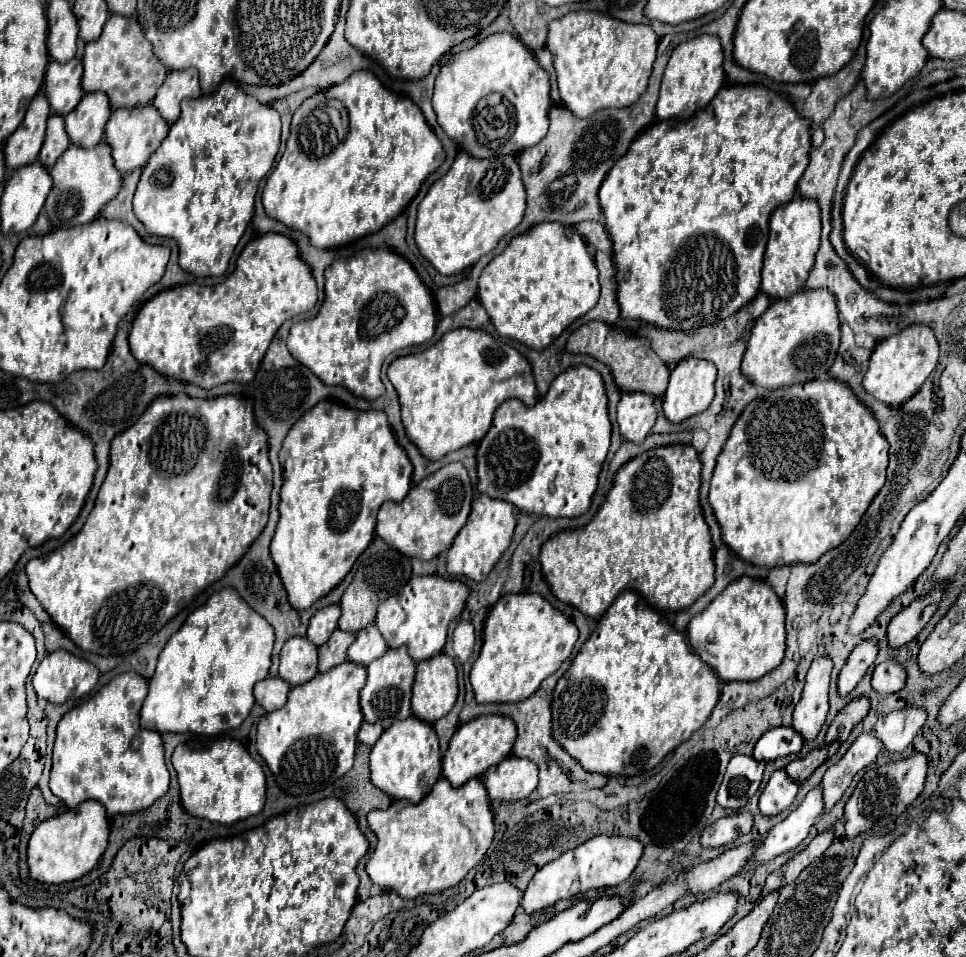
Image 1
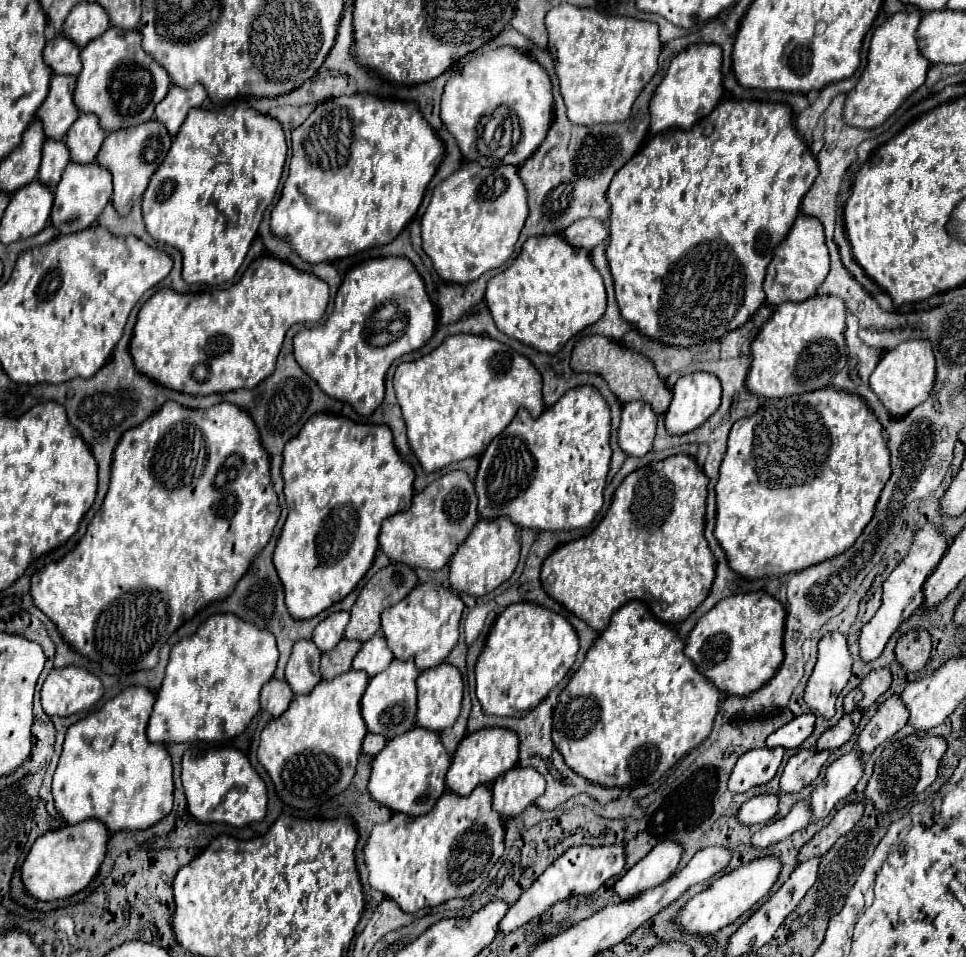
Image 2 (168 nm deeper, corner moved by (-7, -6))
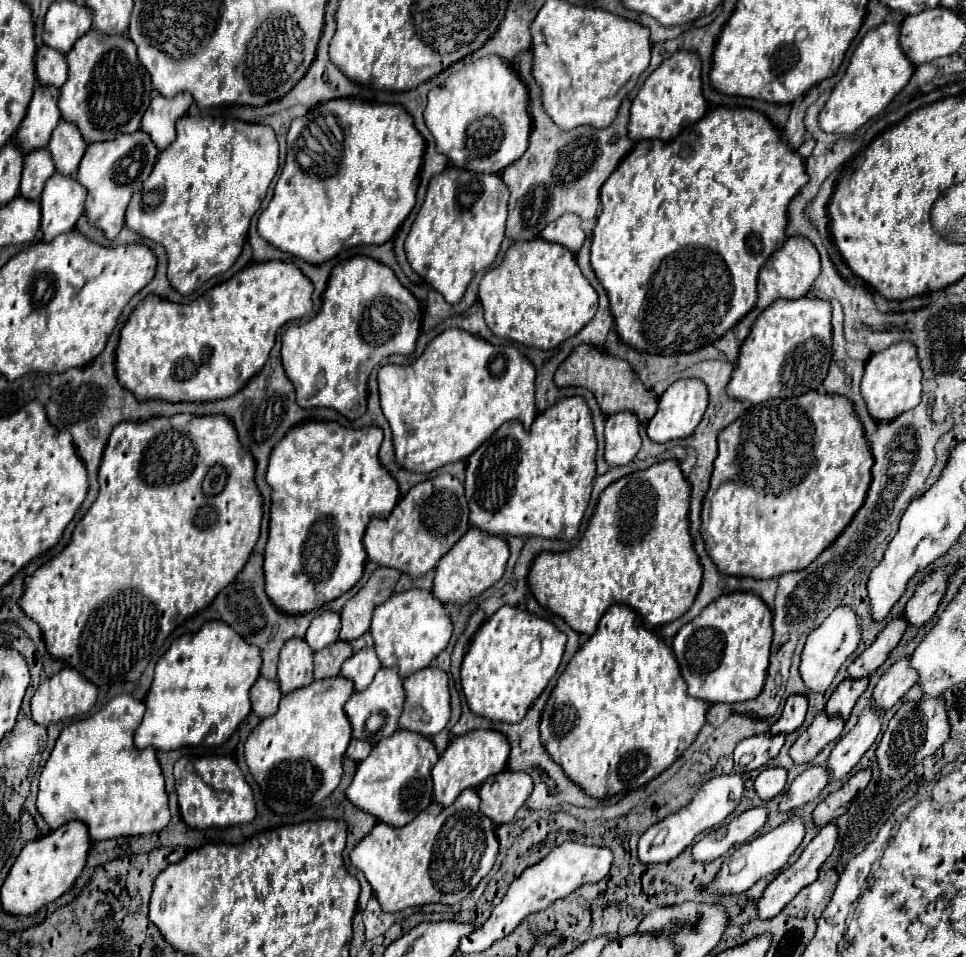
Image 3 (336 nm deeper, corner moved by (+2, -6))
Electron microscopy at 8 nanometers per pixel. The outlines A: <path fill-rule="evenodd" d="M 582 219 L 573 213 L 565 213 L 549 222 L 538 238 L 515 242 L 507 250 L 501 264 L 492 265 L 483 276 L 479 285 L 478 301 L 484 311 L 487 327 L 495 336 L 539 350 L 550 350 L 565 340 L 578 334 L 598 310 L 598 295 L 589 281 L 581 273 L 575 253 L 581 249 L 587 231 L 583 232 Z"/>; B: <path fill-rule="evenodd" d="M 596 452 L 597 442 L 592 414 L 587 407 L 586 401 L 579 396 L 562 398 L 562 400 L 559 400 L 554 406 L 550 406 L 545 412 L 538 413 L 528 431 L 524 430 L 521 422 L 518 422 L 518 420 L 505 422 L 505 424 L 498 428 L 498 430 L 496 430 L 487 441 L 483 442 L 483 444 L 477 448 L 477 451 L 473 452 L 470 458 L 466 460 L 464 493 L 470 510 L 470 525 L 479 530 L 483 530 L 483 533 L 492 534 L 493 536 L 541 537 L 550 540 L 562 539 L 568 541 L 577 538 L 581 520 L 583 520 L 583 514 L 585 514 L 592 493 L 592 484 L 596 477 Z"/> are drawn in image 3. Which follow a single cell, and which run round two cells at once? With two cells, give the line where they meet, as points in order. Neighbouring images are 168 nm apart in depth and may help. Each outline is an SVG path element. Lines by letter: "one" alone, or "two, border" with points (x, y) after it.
A: two, border (540, 237), (547, 241), (564, 245), (574, 253)
B: one

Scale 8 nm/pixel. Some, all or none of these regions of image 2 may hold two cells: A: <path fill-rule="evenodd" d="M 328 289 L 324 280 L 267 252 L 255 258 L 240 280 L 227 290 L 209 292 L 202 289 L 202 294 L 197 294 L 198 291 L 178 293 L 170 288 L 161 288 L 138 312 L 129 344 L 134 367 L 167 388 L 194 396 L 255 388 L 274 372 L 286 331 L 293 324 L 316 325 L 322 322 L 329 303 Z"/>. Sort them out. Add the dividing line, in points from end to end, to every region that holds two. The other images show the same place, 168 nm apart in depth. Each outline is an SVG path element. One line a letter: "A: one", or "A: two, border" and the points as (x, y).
A: one

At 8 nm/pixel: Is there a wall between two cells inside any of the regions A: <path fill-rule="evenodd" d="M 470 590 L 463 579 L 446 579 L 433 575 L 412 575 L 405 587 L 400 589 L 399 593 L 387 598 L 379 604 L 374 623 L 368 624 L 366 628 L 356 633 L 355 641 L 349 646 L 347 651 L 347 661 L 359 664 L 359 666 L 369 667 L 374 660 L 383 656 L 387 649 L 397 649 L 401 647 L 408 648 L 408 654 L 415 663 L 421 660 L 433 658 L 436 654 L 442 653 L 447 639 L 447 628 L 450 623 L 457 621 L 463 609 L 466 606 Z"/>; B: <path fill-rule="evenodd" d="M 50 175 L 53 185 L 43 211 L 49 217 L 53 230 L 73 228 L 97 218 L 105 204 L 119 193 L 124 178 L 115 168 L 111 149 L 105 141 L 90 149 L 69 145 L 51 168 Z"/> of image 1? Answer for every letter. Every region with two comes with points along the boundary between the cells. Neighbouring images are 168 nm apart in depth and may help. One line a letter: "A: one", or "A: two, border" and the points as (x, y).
A: two, border (375, 623), (382, 636), (388, 648)
B: one

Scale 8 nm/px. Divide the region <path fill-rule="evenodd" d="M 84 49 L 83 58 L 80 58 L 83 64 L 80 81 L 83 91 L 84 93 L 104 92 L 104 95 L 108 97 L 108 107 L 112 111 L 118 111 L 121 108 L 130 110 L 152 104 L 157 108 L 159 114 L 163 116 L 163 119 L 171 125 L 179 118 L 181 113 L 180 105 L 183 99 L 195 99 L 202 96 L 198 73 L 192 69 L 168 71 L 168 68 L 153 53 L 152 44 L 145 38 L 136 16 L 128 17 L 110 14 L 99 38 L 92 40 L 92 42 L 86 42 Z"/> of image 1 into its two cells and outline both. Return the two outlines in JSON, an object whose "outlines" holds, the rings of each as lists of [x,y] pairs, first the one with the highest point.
{"outlines":[[[[110,14],[99,38],[86,42],[84,49],[83,58],[80,58],[83,64],[80,83],[84,93],[104,92],[112,111],[153,103],[168,68],[153,53],[152,44],[145,38],[136,16]]],[[[192,69],[168,71],[167,77],[155,95],[152,106],[155,106],[163,119],[171,125],[179,118],[183,99],[195,99],[200,96],[202,96],[202,91],[196,71]]]]}

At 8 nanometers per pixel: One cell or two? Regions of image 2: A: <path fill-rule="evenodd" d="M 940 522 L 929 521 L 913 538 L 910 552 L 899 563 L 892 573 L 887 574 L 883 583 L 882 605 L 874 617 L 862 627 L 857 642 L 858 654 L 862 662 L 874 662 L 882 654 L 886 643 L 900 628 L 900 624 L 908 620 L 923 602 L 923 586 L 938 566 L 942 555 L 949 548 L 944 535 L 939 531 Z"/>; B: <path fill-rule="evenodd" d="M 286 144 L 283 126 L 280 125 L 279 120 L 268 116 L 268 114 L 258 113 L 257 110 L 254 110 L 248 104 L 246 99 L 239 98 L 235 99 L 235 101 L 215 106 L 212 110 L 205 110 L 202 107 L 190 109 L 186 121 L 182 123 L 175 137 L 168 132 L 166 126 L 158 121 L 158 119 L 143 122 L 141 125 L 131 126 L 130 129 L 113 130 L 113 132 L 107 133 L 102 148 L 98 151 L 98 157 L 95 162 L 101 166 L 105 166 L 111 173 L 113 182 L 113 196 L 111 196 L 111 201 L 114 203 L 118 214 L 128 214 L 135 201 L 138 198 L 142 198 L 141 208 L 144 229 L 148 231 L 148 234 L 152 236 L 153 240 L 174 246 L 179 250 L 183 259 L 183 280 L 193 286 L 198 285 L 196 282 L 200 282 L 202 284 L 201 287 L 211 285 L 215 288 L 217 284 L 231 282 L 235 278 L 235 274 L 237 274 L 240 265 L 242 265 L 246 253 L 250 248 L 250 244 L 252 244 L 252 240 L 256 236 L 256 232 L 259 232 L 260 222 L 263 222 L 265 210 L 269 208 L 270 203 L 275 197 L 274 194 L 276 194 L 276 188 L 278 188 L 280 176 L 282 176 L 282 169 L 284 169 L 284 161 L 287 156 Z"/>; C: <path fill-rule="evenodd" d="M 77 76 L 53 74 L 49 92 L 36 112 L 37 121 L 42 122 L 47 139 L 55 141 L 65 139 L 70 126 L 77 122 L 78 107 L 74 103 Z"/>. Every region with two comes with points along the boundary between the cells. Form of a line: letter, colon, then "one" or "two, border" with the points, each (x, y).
A: one
B: two, border (173, 137), (169, 150), (161, 164), (150, 177), (142, 197)
C: one

